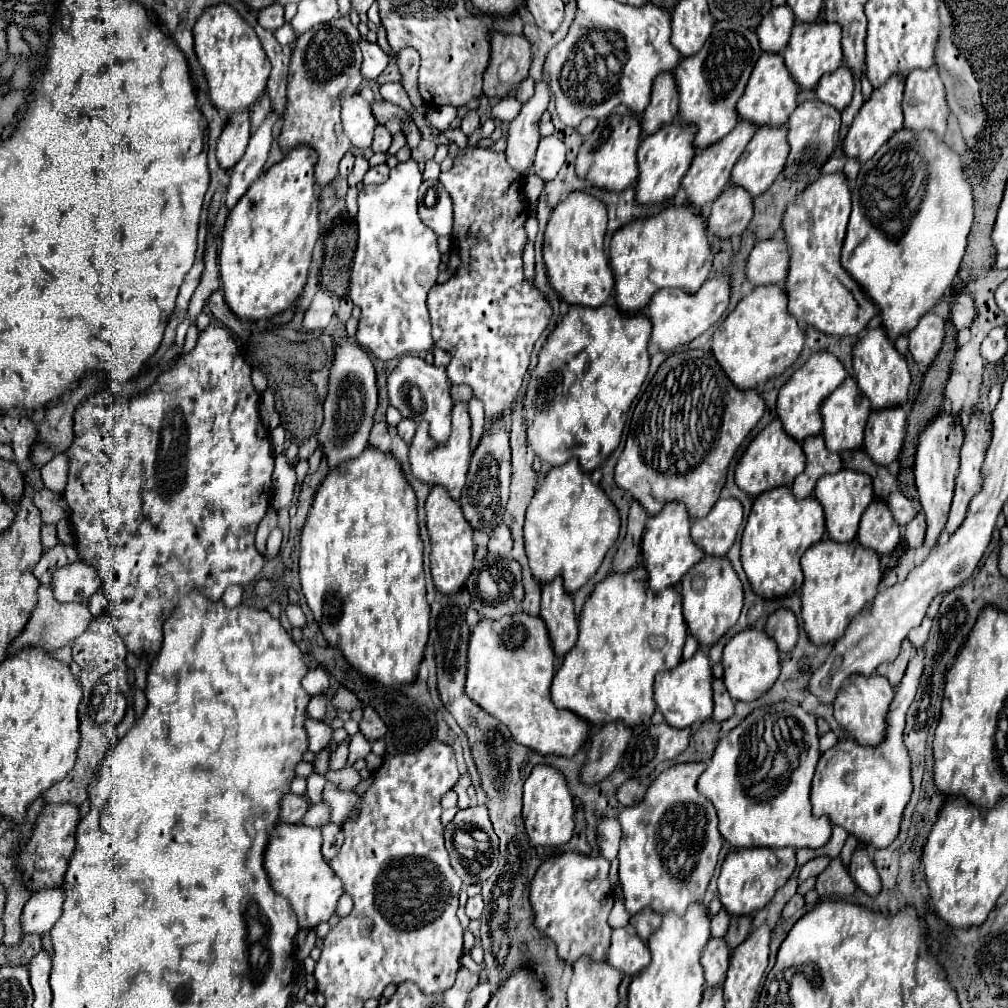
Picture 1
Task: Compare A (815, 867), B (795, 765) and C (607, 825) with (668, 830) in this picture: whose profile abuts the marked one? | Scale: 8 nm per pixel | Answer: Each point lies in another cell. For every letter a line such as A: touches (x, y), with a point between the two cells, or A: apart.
A: apart
B: touches (710, 802)
C: touches (620, 837)

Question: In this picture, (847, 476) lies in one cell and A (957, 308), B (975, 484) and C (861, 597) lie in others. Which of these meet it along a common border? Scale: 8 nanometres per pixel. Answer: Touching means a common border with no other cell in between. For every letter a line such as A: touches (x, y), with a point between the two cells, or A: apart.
A: apart
B: apart
C: touches (839, 543)

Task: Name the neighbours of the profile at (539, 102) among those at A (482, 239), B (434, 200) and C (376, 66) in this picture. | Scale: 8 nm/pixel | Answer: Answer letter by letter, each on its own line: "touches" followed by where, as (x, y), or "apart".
A: touches (509, 165)
B: apart
C: apart

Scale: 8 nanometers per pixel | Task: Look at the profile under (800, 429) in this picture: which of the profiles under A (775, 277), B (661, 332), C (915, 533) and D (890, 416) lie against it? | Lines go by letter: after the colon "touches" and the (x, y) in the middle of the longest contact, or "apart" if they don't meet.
A: apart
B: apart
C: apart
D: apart

